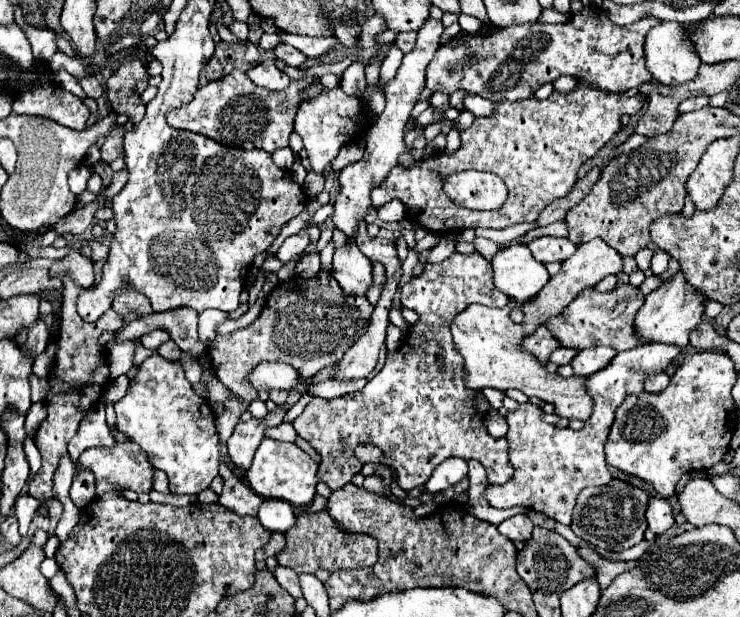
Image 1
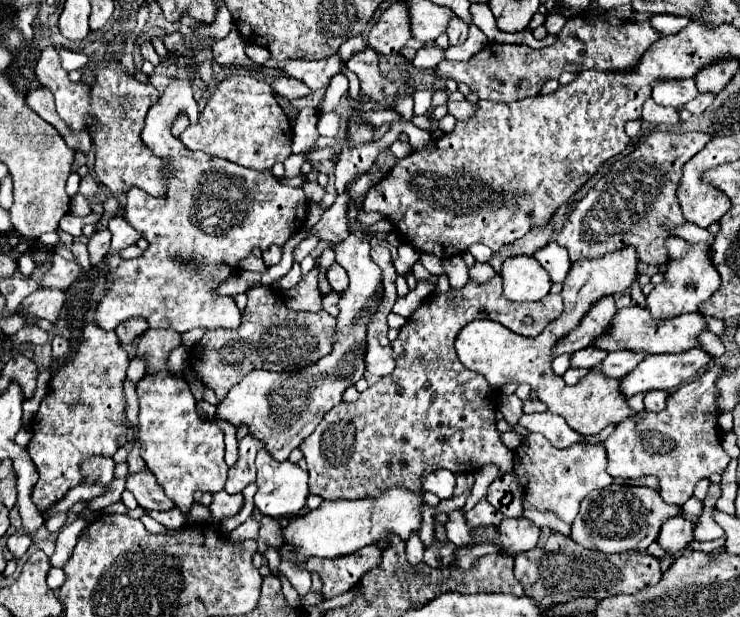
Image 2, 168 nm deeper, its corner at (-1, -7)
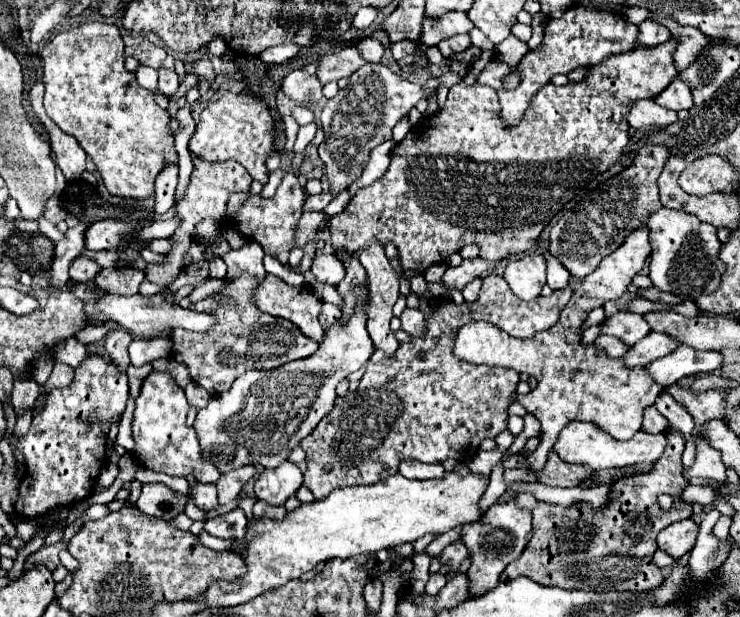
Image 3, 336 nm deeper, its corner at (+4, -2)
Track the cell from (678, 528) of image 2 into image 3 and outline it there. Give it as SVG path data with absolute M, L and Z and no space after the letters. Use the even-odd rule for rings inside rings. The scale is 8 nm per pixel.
M691 518L673 522L669 528L663 528L659 532L657 546L659 546L659 550L667 552L669 556L681 558L683 554L687 554L693 548L697 530L699 530L699 526Z

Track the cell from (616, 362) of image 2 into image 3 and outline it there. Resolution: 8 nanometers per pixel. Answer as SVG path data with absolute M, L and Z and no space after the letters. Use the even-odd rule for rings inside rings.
M649 332L635 346L631 346L625 352L625 356L621 356L621 360L625 362L625 366L637 368L637 366L649 364L653 358L661 358L661 356L673 352L677 346L679 344L677 342L671 342L669 336L657 334L657 332Z

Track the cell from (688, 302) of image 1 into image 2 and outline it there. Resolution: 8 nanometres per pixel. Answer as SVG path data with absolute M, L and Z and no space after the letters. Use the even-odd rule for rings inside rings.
M686 221L682 227L678 227L672 233L672 237L684 239L690 245L690 249L686 251L686 255L682 255L680 259L672 259L666 265L664 281L660 285L656 285L650 291L650 295L646 297L648 309L656 319L696 313L698 305L708 301L720 287L720 275L718 275L716 267L712 267L712 259L710 259L710 241L714 241L714 235L708 229L702 229L702 227Z

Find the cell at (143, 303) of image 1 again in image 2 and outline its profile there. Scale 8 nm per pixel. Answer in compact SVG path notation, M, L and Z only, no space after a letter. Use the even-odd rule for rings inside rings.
M130 319L130 321L126 321L126 323L122 323L122 325L116 327L116 335L118 335L118 339L120 339L122 345L130 345L130 343L134 343L146 329L148 329L146 321L142 321L142 319Z

